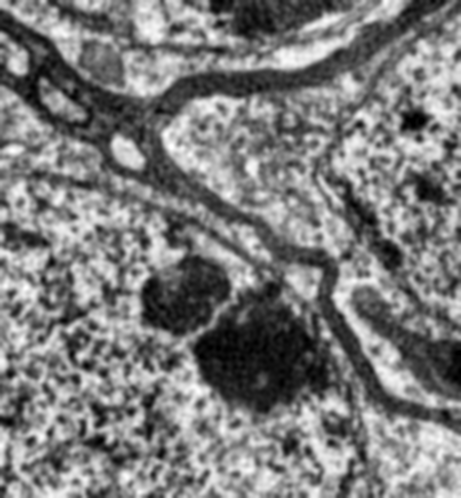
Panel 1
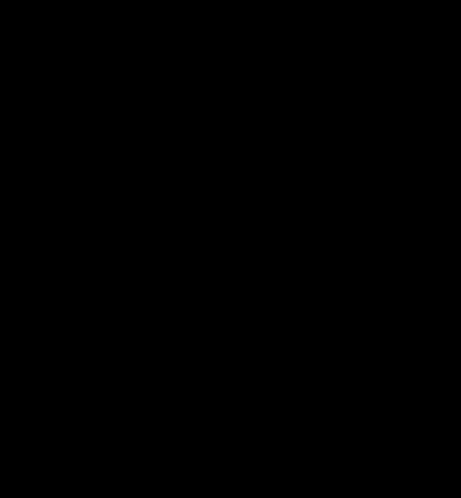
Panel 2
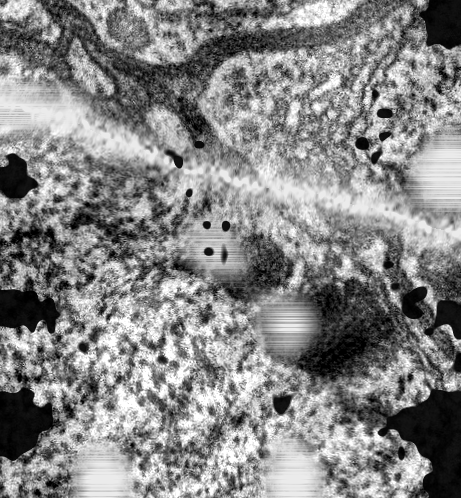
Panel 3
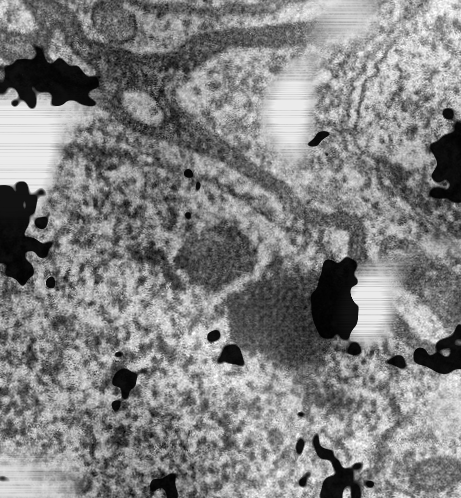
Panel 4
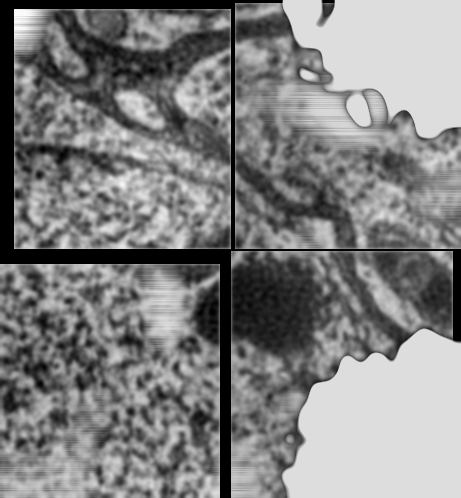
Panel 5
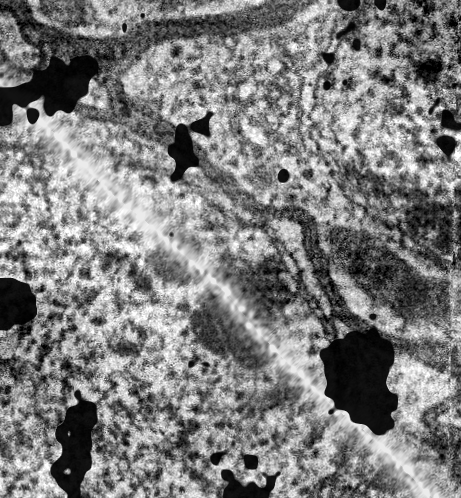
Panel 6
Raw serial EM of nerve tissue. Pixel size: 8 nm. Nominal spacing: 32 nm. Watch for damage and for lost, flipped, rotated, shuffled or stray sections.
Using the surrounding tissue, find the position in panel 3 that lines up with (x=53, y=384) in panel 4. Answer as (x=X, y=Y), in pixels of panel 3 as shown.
(x=95, y=400)

